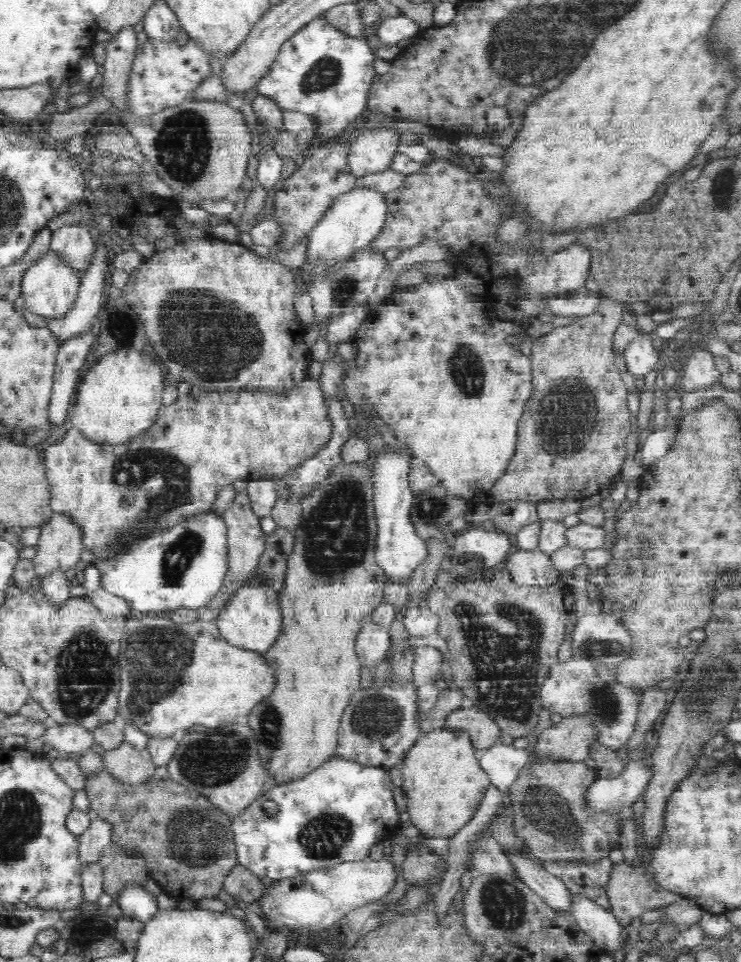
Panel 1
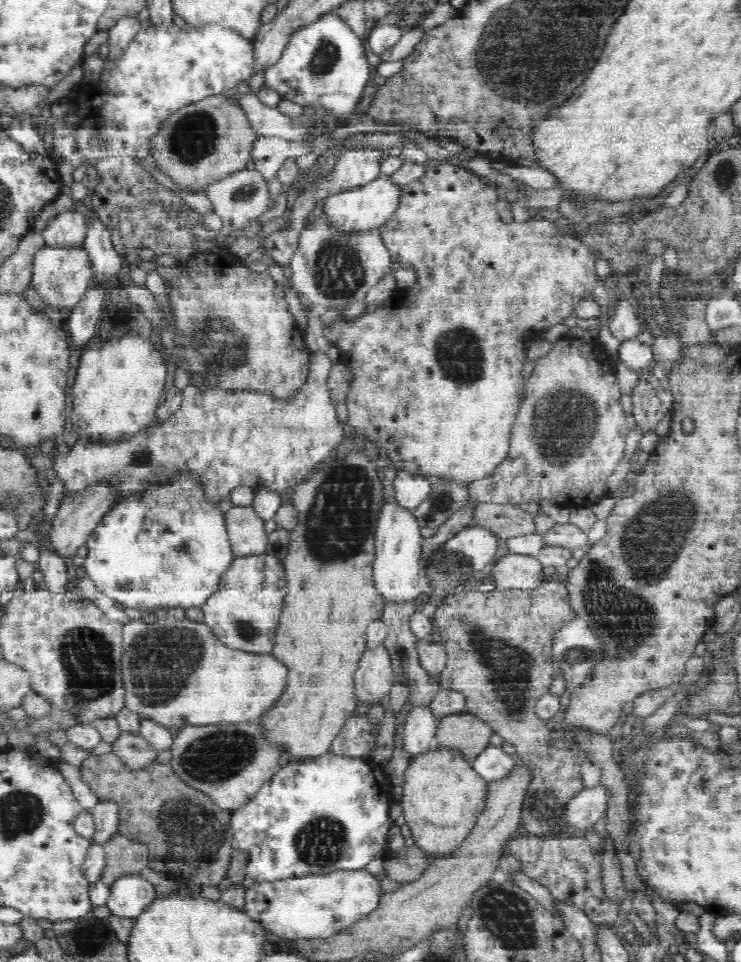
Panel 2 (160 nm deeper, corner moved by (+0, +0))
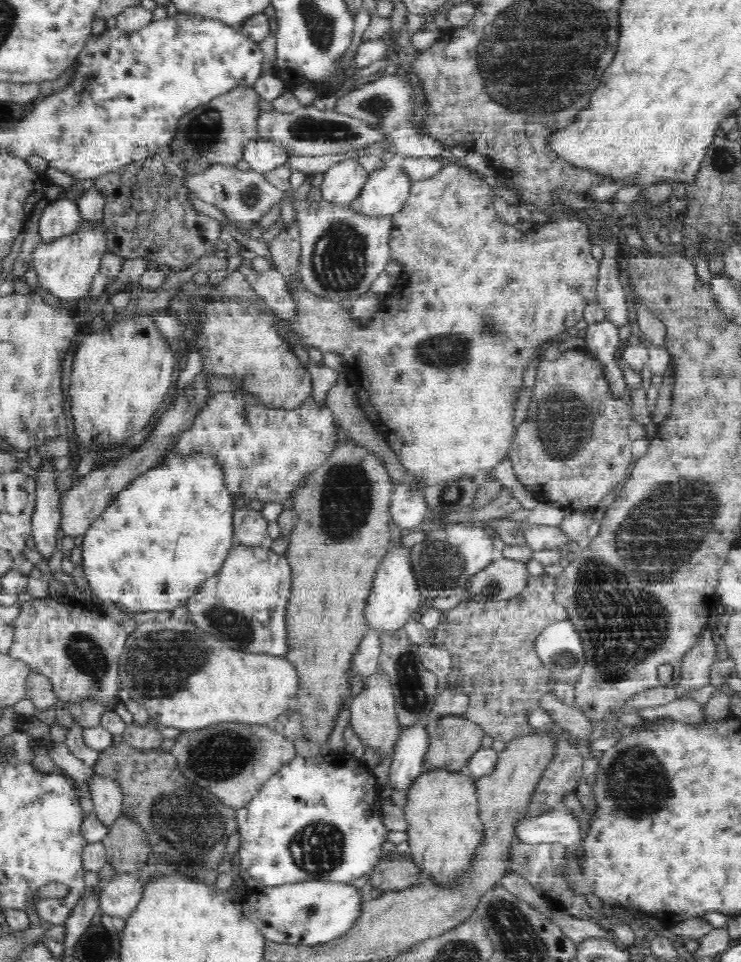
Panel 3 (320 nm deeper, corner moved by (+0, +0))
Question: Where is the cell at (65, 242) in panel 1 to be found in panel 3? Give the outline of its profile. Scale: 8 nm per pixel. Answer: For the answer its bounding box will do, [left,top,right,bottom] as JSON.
[39,199,82,243]

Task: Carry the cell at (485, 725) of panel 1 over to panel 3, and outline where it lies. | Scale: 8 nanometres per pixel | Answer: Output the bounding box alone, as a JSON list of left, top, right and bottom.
[423,716,485,772]

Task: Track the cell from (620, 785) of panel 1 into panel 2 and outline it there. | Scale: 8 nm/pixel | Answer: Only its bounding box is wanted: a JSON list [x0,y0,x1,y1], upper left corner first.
[564,784,608,836]

